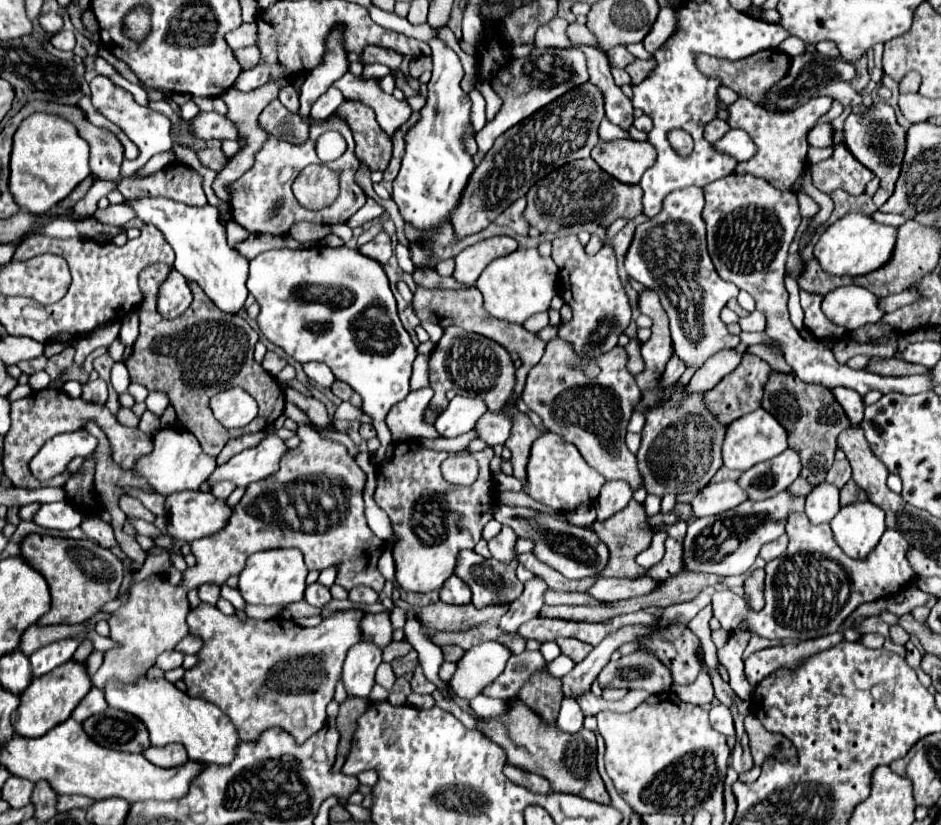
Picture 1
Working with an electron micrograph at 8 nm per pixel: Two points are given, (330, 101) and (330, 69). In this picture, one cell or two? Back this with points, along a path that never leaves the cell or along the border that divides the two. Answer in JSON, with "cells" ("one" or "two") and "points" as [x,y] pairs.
{"cells":"two","points":[[309,115],[312,105],[331,86],[333,86]]}

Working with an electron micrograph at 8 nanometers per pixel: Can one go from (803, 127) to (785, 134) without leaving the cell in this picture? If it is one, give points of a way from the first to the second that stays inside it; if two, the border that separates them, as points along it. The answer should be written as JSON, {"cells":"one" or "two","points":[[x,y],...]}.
{"cells":"one","points":[[794,134]]}

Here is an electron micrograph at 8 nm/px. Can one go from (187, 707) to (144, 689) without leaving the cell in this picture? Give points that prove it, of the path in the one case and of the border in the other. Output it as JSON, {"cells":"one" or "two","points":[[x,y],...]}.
{"cells":"one","points":[[165,697]]}

